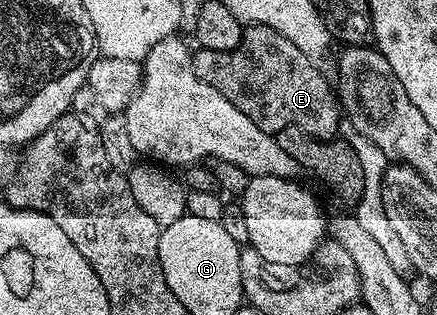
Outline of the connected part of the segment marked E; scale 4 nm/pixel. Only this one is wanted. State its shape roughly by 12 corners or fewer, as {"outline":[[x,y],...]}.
{"outline":[[246,26],[193,51],[195,77],[259,129],[340,132],[334,84],[298,47]]}

